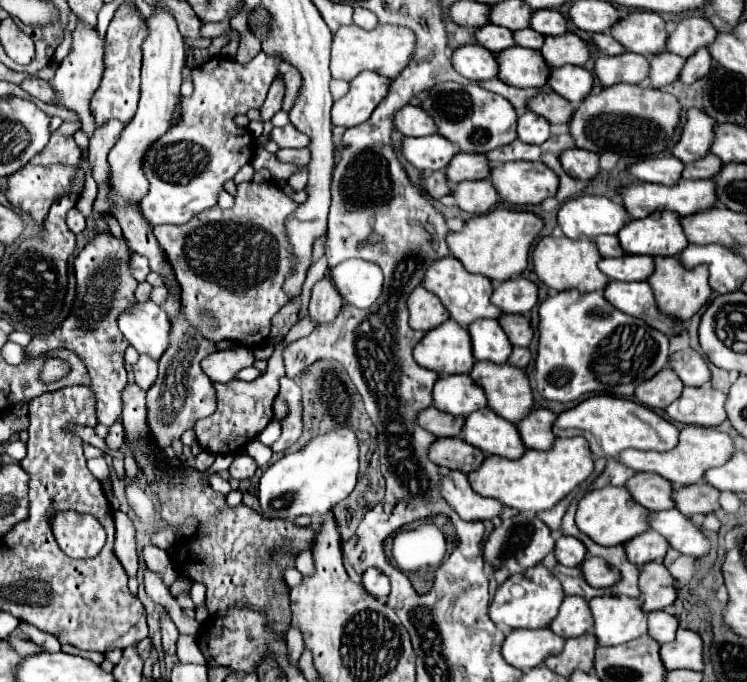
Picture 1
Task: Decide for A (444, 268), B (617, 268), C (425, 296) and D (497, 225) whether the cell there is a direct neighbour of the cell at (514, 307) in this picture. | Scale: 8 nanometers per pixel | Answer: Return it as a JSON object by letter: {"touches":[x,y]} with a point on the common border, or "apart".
{"A":{"touches":[493,303]},"B":"apart","C":"apart","D":{"touches":[507,279]}}

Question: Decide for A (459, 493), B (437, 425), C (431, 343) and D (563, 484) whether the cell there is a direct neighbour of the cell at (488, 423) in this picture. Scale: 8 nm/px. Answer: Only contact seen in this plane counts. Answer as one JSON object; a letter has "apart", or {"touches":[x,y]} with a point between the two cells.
{"A":"apart","B":{"touches":[462,426]},"C":"apart","D":{"touches":[507,457]}}

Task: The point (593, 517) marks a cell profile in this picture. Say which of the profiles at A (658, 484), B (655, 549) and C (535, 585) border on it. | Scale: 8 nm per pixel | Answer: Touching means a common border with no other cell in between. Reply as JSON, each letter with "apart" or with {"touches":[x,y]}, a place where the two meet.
{"A":{"touches":[635,499]},"B":{"touches":[636,535]},"C":"apart"}

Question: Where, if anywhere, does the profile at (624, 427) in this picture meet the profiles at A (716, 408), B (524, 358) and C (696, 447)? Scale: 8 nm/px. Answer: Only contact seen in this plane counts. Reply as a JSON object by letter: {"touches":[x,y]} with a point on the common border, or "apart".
{"A":{"touches":[672,421]},"B":"apart","C":{"touches":[651,450]}}

